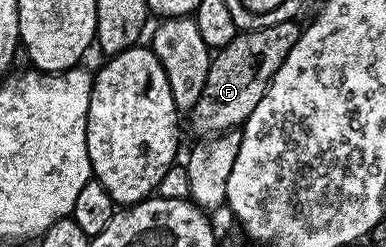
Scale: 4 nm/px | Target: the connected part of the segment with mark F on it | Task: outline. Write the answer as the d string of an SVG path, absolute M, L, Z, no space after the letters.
M287 19L278 25L240 31L230 45L219 48L213 54L212 64L206 73L206 85L202 85L202 97L198 97L198 105L194 105L190 112L196 137L211 137L223 131L243 128L250 113L254 113L254 105L262 101L274 73L278 73L290 49L294 49L302 30L301 24L298 24Z

